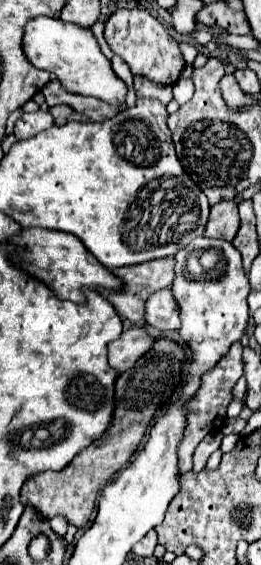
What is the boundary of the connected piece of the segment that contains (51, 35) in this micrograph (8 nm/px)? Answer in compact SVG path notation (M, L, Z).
M35 16L25 26L23 52L35 68L55 74L67 92L95 96L113 106L121 106L121 110L125 108L127 86L113 72L111 62L99 50L99 44L89 28L75 26L73 22L63 22L61 18Z

